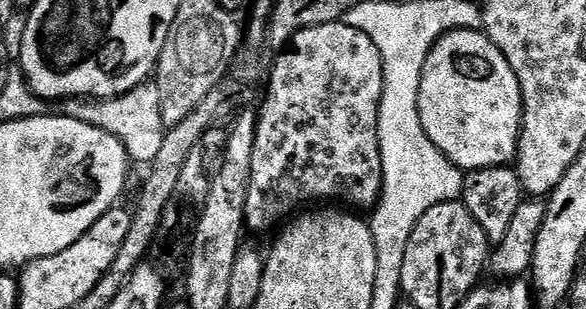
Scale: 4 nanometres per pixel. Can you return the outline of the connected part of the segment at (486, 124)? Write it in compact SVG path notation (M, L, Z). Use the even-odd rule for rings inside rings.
M483 30L451 31L433 45L422 69L418 113L426 137L430 137L436 148L465 173L503 167L516 158L516 149L520 146L520 122L524 116L518 77L514 77L514 69L510 69L506 57L502 57Z

